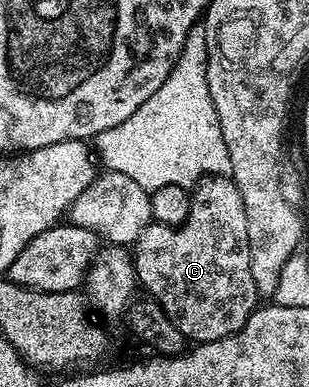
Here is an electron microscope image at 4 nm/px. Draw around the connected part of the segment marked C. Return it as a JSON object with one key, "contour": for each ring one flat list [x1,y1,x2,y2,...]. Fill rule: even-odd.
{"contour":[[210,175,198,181,185,221,176,227,150,223,131,252,140,288,161,304,190,342,204,343,238,333,258,308,255,279,251,279,247,211,232,176]]}

